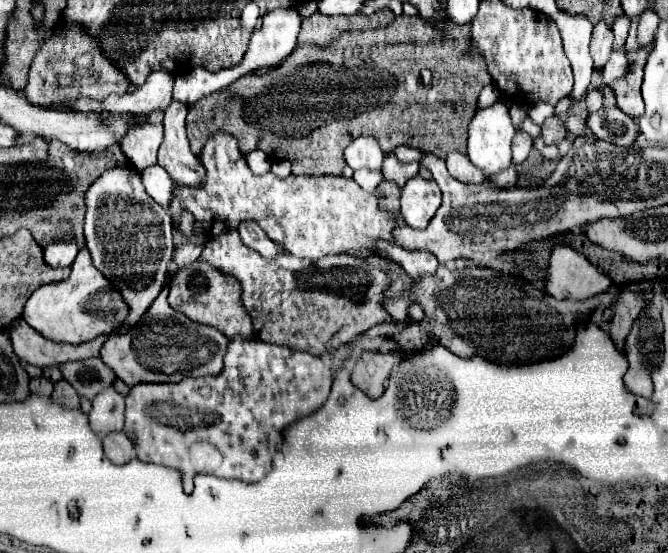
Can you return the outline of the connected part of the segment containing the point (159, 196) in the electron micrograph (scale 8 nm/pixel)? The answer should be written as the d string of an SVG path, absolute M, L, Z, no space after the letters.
M158 164L156 166L150 166L142 172L142 180L144 180L144 186L146 186L146 192L162 206L162 208L168 208L170 206L170 198L172 198L172 188L174 188L174 182L170 180L168 172L162 170Z

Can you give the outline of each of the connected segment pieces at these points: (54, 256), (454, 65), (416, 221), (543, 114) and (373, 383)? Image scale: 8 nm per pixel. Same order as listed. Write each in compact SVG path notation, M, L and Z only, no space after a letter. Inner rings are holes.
M52 242L50 246L44 248L44 260L48 262L48 266L52 268L64 268L64 266L72 266L74 258L78 254L78 246L74 242Z
M398 16L386 28L344 32L326 46L296 46L288 60L278 68L272 68L270 72L266 70L264 74L244 76L228 88L188 106L190 150L198 156L208 134L222 130L238 138L242 154L262 150L270 160L288 160L292 164L292 174L302 176L340 176L346 166L344 148L358 136L376 136L386 154L396 146L410 146L430 154L440 150L436 156L442 160L450 150L466 152L468 124L476 114L480 90L490 84L492 78L486 70L486 62L472 46L470 24L452 24L446 28L448 32L440 36L440 32L436 34L436 30L420 16ZM422 34L428 36L428 44L416 44L422 42ZM424 68L432 72L430 88L420 82L420 70Z
M410 178L402 188L402 218L410 228L426 228L442 204L442 192L434 180Z
M536 102L536 104L532 104L530 106L530 110L528 110L528 116L536 122L536 124L542 124L546 118L550 118L554 114L554 108L550 106L550 104L546 104L546 102Z
M362 352L352 370L352 384L360 388L366 396L380 398L384 394L388 376L390 376L390 354Z

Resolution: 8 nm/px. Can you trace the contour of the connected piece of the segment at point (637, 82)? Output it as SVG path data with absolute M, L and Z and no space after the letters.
M640 48L636 52L636 62L632 66L632 74L628 72L624 78L616 80L610 84L610 90L616 96L616 104L618 108L628 114L630 118L640 118L644 114L644 102L642 102L642 94L640 94L640 86L642 86L642 74L644 74L644 64L646 64L646 56L648 50Z

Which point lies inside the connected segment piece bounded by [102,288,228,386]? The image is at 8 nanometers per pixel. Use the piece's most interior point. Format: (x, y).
(165, 346)

